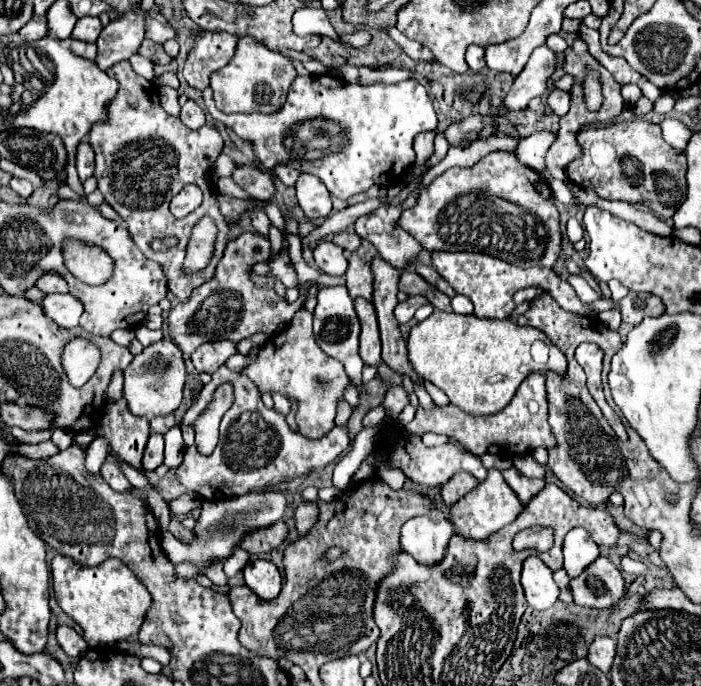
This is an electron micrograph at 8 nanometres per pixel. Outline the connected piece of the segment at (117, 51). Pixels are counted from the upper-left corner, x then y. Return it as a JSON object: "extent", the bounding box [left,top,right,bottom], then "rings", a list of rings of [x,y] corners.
{"extent":[95,8,145,70],"rings":[[[135,8],[127,12],[127,16],[117,18],[115,22],[109,22],[99,38],[97,38],[97,58],[95,64],[101,70],[109,70],[113,64],[121,60],[129,60],[133,54],[137,54],[139,44],[145,36],[145,12],[141,8]]]}

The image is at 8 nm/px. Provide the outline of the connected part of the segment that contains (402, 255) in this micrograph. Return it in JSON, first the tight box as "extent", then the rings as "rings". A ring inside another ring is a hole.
{"extent":[355,208,423,270],"rings":[[[379,208],[377,212],[361,216],[355,224],[357,234],[373,242],[379,256],[397,270],[413,264],[423,250],[413,236],[399,228],[397,220],[401,212],[403,208]]]}

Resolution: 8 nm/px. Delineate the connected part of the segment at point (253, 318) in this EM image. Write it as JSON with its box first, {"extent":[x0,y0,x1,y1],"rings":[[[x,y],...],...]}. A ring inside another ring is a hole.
{"extent":[167,232,313,356],"rings":[[[245,232],[231,240],[223,252],[223,258],[219,260],[215,268],[215,276],[207,280],[203,286],[195,288],[191,298],[187,302],[181,302],[169,310],[167,316],[167,330],[169,338],[179,346],[179,350],[189,356],[195,352],[195,348],[203,342],[211,340],[231,340],[239,342],[243,338],[249,338],[253,334],[277,334],[287,326],[293,318],[293,314],[304,305],[307,290],[313,285],[313,281],[307,281],[298,286],[299,300],[289,304],[283,298],[275,294],[275,290],[255,288],[247,272],[253,268],[255,262],[265,262],[271,258],[271,244],[265,236],[257,232]],[[247,288],[247,292],[245,292]]]}

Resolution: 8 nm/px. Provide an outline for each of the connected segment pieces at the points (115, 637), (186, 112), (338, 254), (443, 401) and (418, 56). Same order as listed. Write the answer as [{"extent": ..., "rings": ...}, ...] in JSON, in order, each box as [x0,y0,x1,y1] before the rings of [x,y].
[{"extent":[51,554,151,646],"rings":[[[57,554],[51,562],[51,572],[59,606],[83,628],[83,638],[89,646],[107,646],[137,636],[149,610],[151,594],[121,560],[109,558],[101,566],[87,568]]]},{"extent":[179,100,205,130],"rings":[[[193,100],[185,102],[185,106],[181,108],[181,116],[179,118],[181,118],[181,122],[185,126],[189,126],[193,130],[197,130],[197,128],[201,128],[205,124],[205,114]]]},{"extent":[313,242,347,276],"rings":[[[319,242],[319,246],[313,250],[317,266],[329,274],[329,276],[343,276],[347,270],[347,258],[345,252],[335,246],[333,242]]]},{"extent":[420,378,450,406],"rings":[[[424,378],[420,379],[421,382],[423,382],[426,391],[429,393],[434,403],[439,406],[445,406],[450,402],[448,397],[442,390],[439,390],[439,388],[431,384],[431,382],[429,382],[428,380],[425,380]]]},{"extent":[385,28,435,62],"rings":[[[385,28],[385,32],[389,34],[389,38],[391,40],[395,40],[401,48],[403,48],[403,52],[407,54],[407,56],[411,56],[413,60],[421,60],[421,62],[435,62],[435,58],[433,58],[433,54],[427,50],[427,48],[423,48],[419,42],[411,42],[411,40],[407,40],[397,28]]]}]

